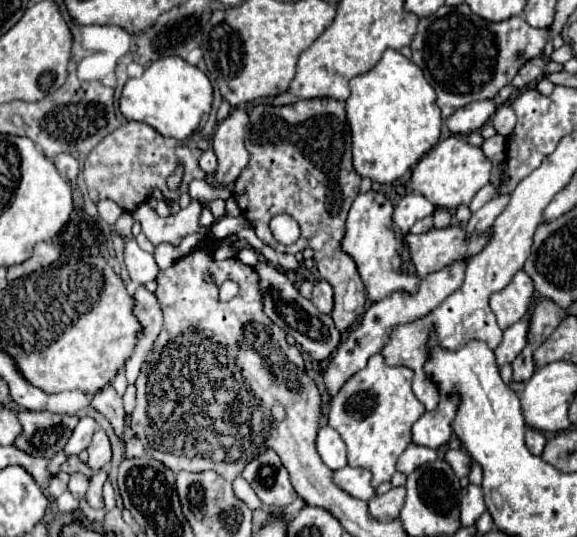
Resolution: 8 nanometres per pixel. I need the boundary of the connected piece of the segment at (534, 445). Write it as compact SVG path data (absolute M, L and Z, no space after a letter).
M528 429L526 431L526 445L530 449L532 455L542 455L542 449L546 445L546 437L542 431L536 431L536 429Z

